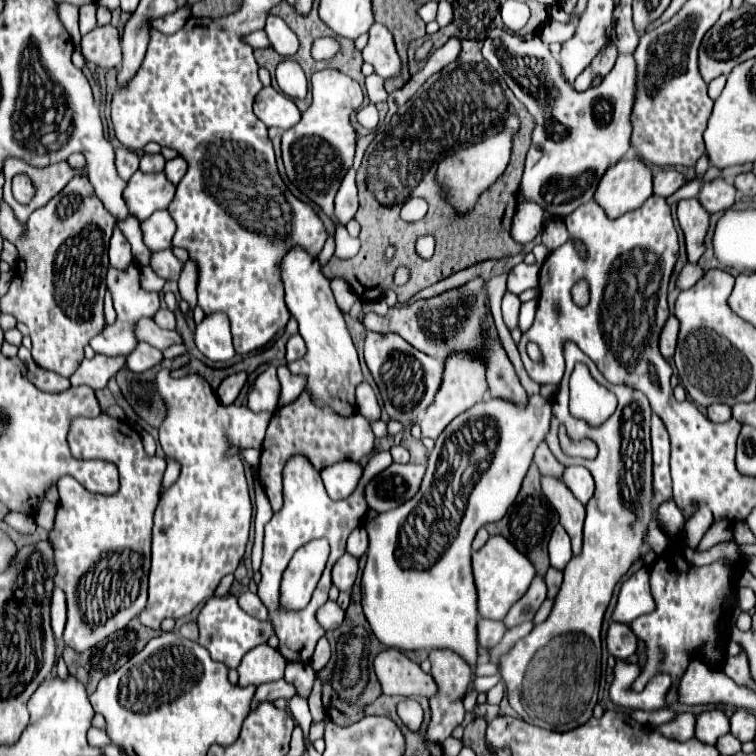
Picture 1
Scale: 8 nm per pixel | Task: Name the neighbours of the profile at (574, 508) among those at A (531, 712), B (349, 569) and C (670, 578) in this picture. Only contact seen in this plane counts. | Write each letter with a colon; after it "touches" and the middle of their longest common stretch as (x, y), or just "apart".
A: touches (582, 533)
B: apart
C: apart

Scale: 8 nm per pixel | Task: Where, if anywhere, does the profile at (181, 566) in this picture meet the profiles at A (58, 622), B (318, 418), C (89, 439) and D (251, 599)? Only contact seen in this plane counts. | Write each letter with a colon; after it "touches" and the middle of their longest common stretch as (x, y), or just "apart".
A: apart
B: touches (266, 431)
C: touches (150, 556)
D: apart

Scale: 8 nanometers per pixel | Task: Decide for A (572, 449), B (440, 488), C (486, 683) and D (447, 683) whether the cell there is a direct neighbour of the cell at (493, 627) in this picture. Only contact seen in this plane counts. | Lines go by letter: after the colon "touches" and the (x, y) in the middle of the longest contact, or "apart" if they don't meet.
A: apart
B: touches (477, 632)
C: apart
D: apart

